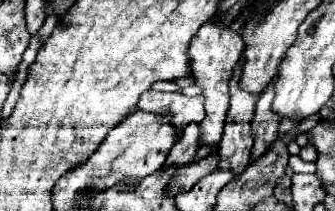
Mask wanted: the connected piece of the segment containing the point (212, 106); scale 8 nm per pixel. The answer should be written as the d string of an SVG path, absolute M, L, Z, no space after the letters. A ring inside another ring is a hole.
M210 20L208 24L204 24L196 32L194 40L190 42L190 68L194 68L192 78L196 80L200 88L204 88L202 96L204 96L204 108L206 108L206 118L198 124L200 126L198 146L208 146L210 154L216 154L218 144L222 140L222 128L224 128L228 98L230 98L228 82L234 72L234 66L238 64L238 60L242 60L242 52L244 52L244 42L240 34L228 26L218 24L216 20Z

